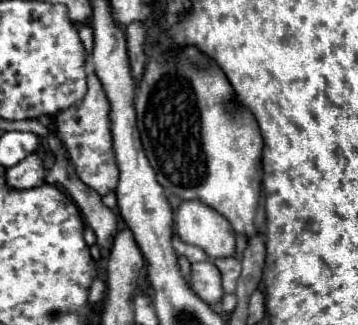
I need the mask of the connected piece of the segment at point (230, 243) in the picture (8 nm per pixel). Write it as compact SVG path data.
M198 200L178 206L176 234L182 242L202 248L208 258L236 256L236 234L230 222Z

